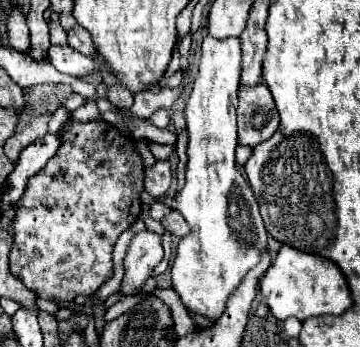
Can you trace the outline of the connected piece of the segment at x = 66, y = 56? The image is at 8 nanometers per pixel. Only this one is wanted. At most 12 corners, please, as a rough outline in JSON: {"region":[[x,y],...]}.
{"region":[[51,44],[47,60],[73,78],[93,72],[93,58]]}

